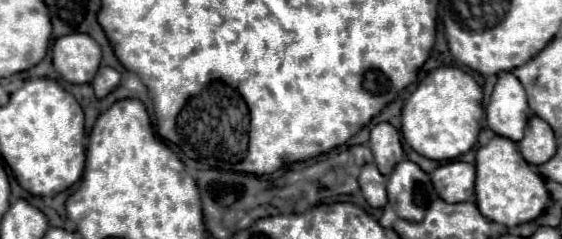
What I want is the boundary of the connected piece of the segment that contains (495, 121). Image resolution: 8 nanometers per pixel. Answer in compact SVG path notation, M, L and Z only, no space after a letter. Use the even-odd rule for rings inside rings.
M501 72L487 106L487 126L515 142L523 138L527 120L533 116L521 82L511 72Z

